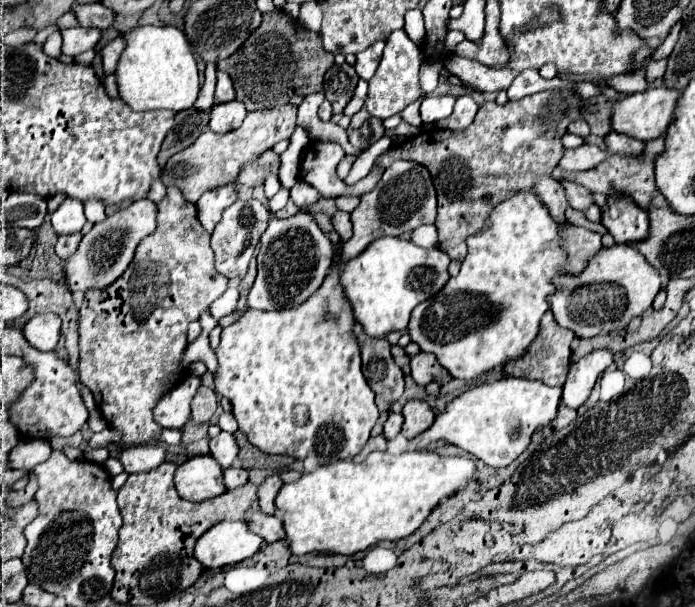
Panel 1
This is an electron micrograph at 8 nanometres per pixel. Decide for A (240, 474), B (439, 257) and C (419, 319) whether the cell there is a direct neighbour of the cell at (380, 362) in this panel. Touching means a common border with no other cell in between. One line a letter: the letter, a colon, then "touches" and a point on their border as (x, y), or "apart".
A: apart
B: touches (366, 332)
C: apart

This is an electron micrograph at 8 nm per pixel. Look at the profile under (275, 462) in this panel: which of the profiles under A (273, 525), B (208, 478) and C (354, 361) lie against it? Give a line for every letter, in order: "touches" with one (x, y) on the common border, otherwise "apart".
A: apart
B: apart
C: touches (264, 451)

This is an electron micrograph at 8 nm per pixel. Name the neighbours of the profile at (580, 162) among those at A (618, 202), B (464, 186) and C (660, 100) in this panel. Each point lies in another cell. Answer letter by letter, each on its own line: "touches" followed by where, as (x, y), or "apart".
A: apart
B: touches (561, 157)
C: apart

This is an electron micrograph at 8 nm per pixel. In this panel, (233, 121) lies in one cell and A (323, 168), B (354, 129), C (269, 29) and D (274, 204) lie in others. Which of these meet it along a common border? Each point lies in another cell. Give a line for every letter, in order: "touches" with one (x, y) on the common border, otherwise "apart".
A: apart
B: apart
C: touches (242, 103)
D: apart

